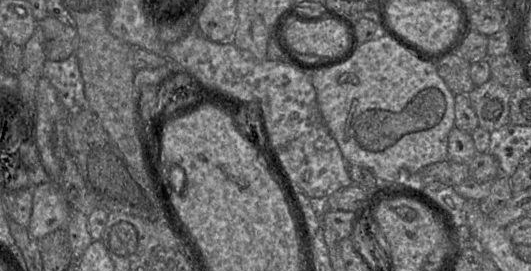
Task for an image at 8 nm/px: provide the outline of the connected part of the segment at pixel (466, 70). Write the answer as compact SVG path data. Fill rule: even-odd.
M459 53L444 57L436 66L439 76L454 95L468 94L474 88L470 77L471 64Z

